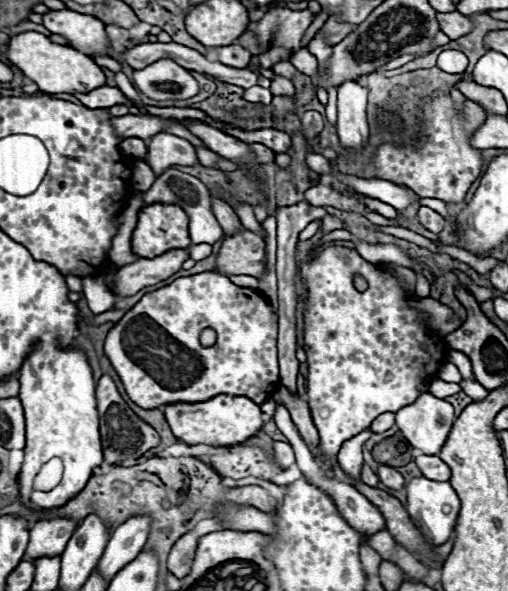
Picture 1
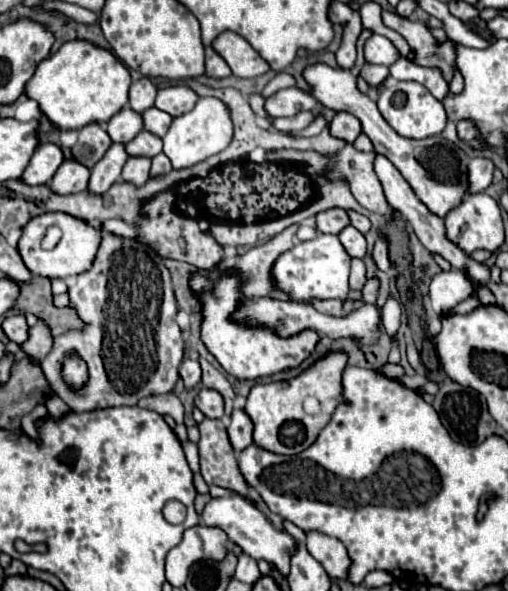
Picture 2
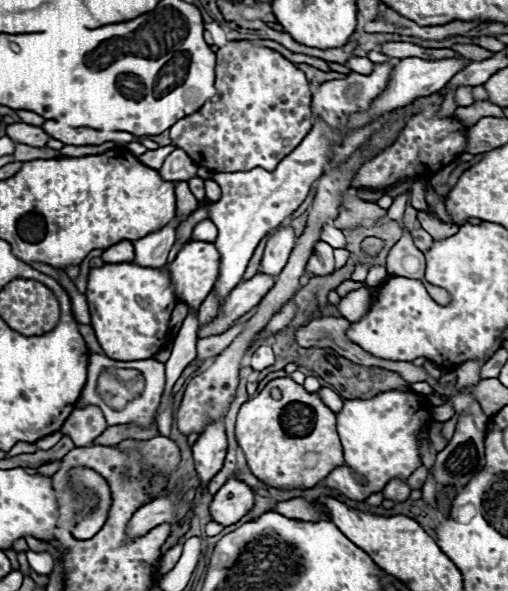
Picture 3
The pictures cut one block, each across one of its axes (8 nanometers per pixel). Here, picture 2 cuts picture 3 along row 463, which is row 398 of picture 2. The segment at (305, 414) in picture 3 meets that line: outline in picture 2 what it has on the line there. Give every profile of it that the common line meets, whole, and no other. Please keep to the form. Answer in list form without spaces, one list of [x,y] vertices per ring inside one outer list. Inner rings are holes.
[[[344,350],[328,352],[292,380],[252,386],[244,412],[254,422],[254,444],[258,444],[264,450],[270,450],[276,454],[288,454],[288,456],[294,456],[306,450],[318,438],[320,430],[330,422],[336,406],[342,402],[342,372],[346,364],[348,364],[348,354]],[[306,396],[318,396],[322,404],[320,414],[310,416],[302,410],[302,402]],[[290,424],[300,428],[292,428]]]

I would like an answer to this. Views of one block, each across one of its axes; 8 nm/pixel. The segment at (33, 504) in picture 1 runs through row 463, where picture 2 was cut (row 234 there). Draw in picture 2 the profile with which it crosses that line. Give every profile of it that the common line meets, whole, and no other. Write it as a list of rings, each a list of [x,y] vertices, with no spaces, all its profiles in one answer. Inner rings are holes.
[[[46,212],[46,214],[32,218],[24,226],[24,234],[18,242],[18,252],[32,274],[40,274],[46,278],[68,278],[68,276],[78,276],[86,270],[90,270],[90,266],[94,264],[94,256],[96,256],[100,238],[102,238],[102,232],[80,218],[74,218],[74,216],[62,214],[62,212]],[[50,226],[58,226],[62,230],[62,240],[56,244],[56,248],[44,250],[42,238]]]

